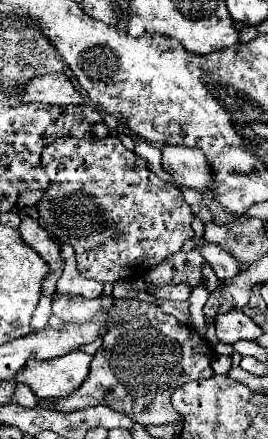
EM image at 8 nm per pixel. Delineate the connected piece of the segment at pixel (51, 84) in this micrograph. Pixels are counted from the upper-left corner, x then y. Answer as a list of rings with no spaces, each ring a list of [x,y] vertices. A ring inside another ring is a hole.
[[[44,74],[44,76],[32,78],[26,84],[22,102],[68,106],[68,104],[84,104],[84,98],[64,74]]]

